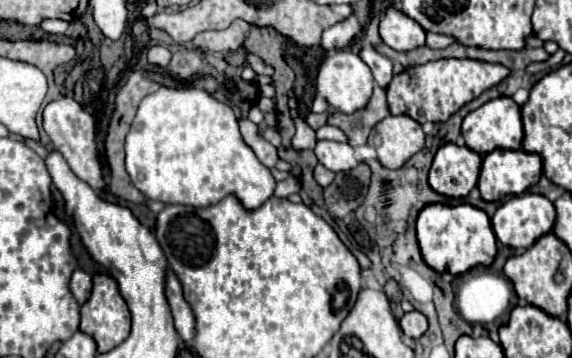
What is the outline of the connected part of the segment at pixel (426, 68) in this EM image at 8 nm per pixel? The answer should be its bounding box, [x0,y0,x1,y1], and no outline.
[387,59,509,123]

